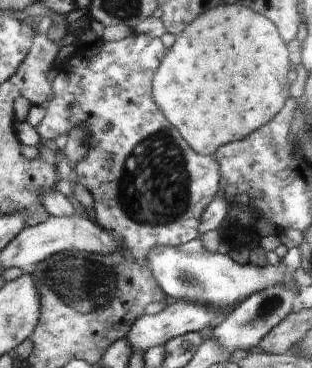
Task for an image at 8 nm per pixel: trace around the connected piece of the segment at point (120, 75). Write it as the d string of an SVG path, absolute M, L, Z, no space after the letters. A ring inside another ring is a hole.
M132 33L114 42L98 38L81 43L75 55L63 62L63 67L52 82L53 97L47 102L43 121L36 127L42 143L67 135L75 128L89 133L89 151L76 163L78 183L93 196L93 220L103 229L125 239L125 245L141 260L142 253L151 253L155 247L179 247L197 239L201 215L213 201L219 189L217 160L207 155L197 155L173 129L171 123L159 113L151 99L152 79L166 54L159 38Z

